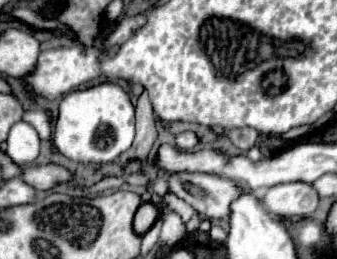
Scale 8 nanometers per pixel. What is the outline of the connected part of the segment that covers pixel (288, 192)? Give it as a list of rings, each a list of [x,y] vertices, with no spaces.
[[[278,184],[262,194],[264,208],[280,218],[308,218],[318,206],[318,192],[312,184]]]

